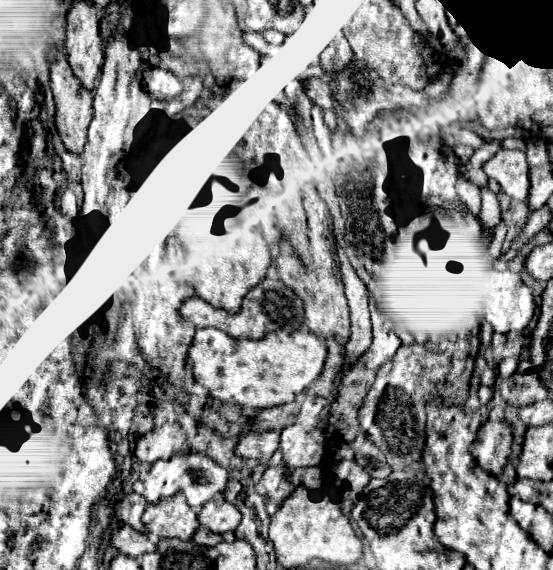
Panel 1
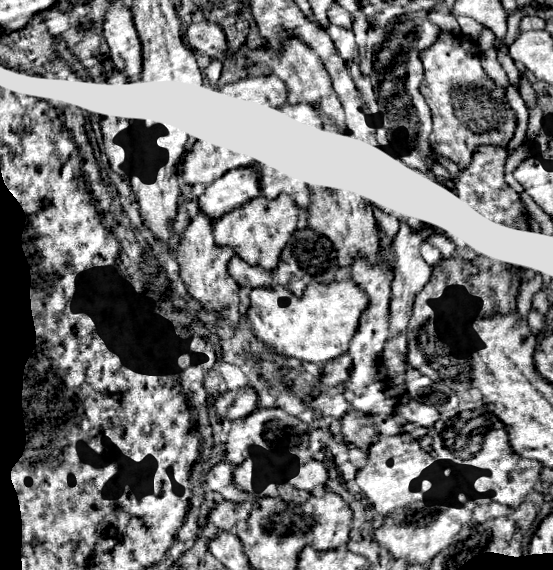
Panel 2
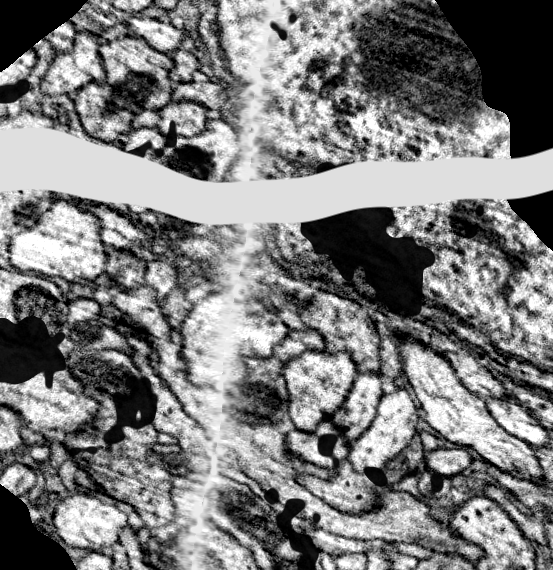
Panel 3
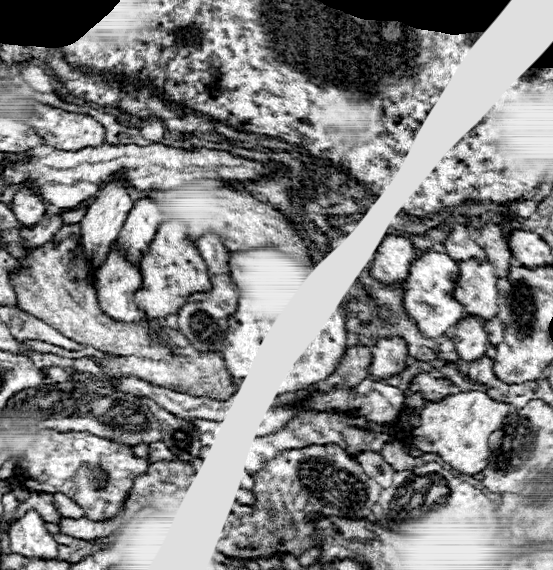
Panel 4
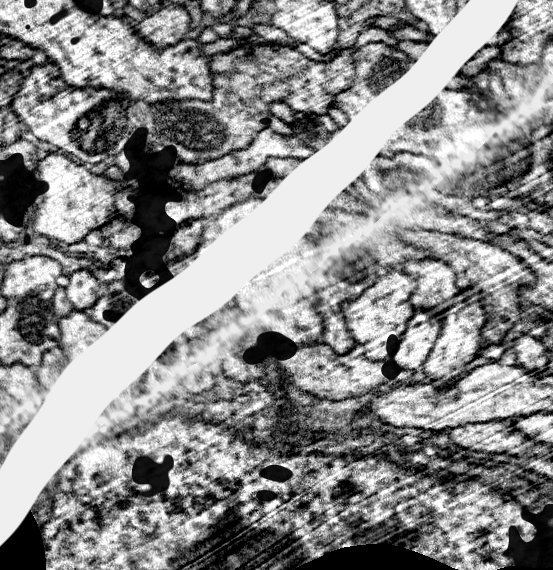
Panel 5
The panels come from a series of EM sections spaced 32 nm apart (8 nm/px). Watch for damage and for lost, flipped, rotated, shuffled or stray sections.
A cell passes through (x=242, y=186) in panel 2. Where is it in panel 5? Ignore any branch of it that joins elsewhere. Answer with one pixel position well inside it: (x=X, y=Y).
(x=424, y=327)

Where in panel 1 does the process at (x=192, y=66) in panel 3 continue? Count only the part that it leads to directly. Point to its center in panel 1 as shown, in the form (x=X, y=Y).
(x=132, y=544)

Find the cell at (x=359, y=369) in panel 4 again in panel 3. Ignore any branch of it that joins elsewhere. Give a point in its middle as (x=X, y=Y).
(x=176, y=306)

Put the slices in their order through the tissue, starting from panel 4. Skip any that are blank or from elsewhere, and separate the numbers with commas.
4, 1, 5, 2, 3

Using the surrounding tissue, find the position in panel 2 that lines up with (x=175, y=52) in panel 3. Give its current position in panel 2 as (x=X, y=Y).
(x=230, y=534)

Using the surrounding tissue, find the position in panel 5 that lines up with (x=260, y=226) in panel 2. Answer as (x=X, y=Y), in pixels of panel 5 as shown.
(x=385, y=311)

